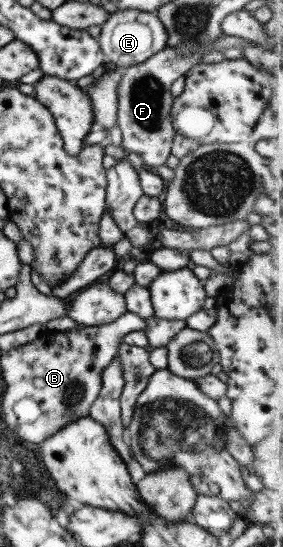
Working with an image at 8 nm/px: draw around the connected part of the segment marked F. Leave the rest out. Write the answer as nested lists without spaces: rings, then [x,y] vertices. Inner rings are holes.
[[[220,35],[208,47],[200,49],[194,55],[178,55],[178,51],[165,47],[151,55],[142,63],[128,66],[122,70],[122,79],[116,87],[117,111],[116,124],[121,131],[121,147],[124,152],[136,153],[142,159],[144,168],[153,170],[165,163],[171,150],[171,143],[175,136],[170,123],[170,107],[173,103],[170,85],[174,79],[180,79],[194,64],[200,61],[204,50],[216,49],[223,51],[228,47],[246,47],[248,40]]]

